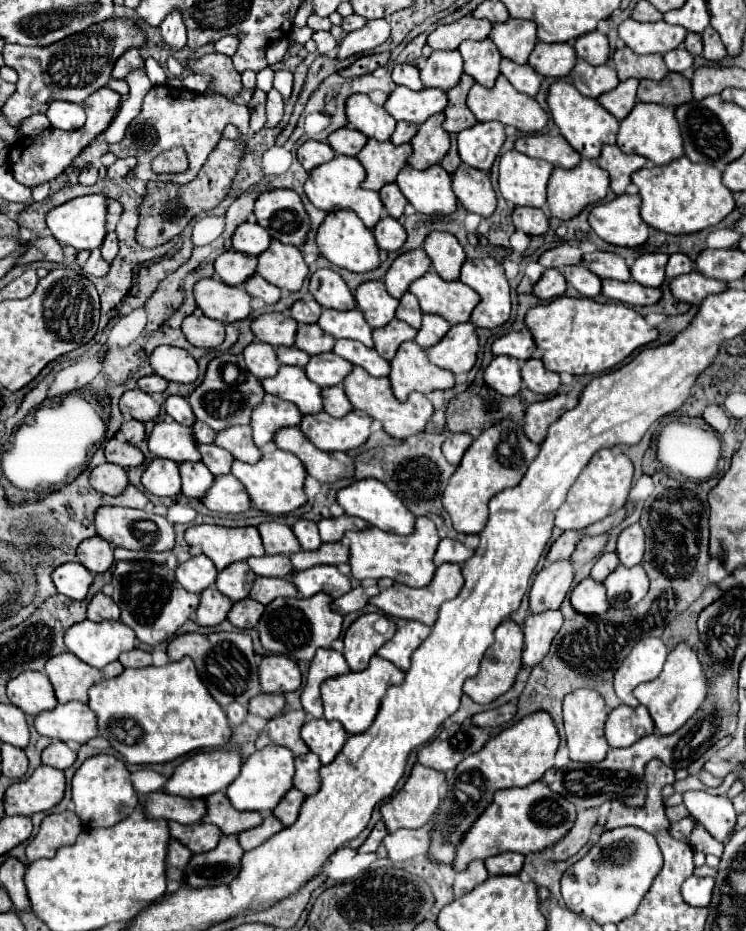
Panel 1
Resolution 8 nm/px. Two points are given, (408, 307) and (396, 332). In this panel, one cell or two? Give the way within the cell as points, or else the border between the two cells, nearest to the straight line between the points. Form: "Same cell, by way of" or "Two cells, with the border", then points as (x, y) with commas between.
Two cells, with the border (396, 318), (400, 319), (401, 321), (404, 321), (405, 323), (408, 323), (409, 325), (411, 325), (411, 327), (414, 327), (416, 330), (418, 330)

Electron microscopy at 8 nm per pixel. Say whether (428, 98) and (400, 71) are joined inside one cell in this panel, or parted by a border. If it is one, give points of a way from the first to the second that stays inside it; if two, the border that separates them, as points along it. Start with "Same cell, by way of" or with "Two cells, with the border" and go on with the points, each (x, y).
Two cells, with the border (395, 86), (407, 87), (407, 89), (411, 89), (411, 91), (416, 92), (422, 91), (424, 88)

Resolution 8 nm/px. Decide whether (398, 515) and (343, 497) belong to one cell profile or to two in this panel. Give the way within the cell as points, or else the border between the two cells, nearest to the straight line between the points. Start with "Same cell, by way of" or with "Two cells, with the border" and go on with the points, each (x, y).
Same cell, by way of (360, 496)

